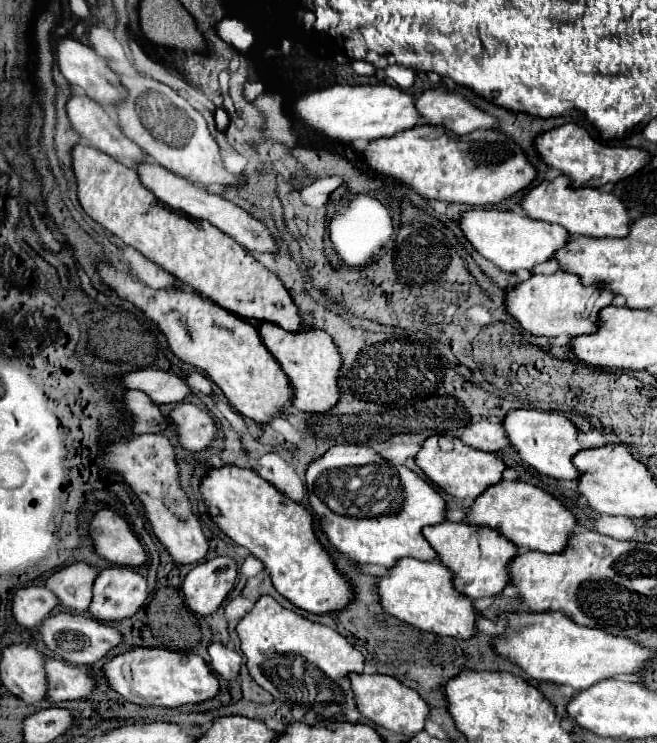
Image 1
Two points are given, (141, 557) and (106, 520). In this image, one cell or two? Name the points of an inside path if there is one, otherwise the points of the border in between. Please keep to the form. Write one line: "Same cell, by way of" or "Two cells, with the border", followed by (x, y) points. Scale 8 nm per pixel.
Same cell, by way of (126, 540)

